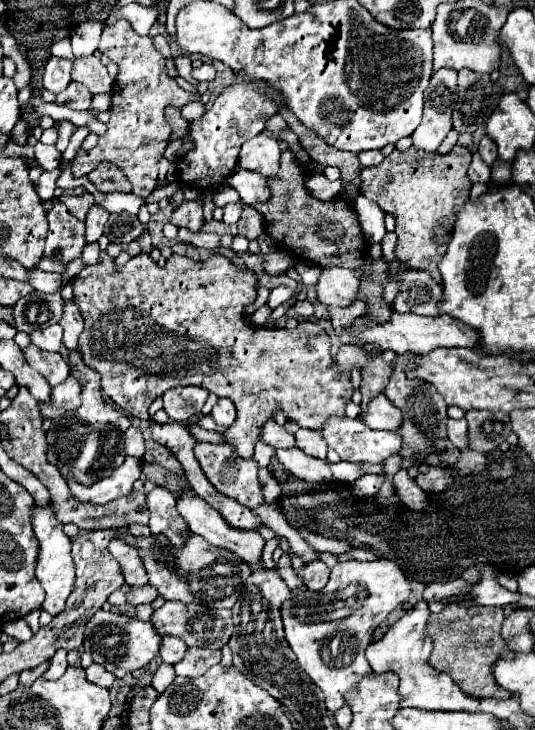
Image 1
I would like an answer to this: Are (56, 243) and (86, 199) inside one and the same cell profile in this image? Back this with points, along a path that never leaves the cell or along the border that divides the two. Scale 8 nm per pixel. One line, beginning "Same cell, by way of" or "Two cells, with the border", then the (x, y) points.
Two cells, with the border (58, 201), (64, 202), (64, 205), (68, 208), (68, 211), (73, 216), (75, 216), (75, 218), (78, 218), (80, 221), (84, 221)

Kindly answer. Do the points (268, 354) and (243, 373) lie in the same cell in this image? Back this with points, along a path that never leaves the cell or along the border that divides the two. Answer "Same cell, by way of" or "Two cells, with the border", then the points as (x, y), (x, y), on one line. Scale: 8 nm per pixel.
Same cell, by way of (261, 371)

